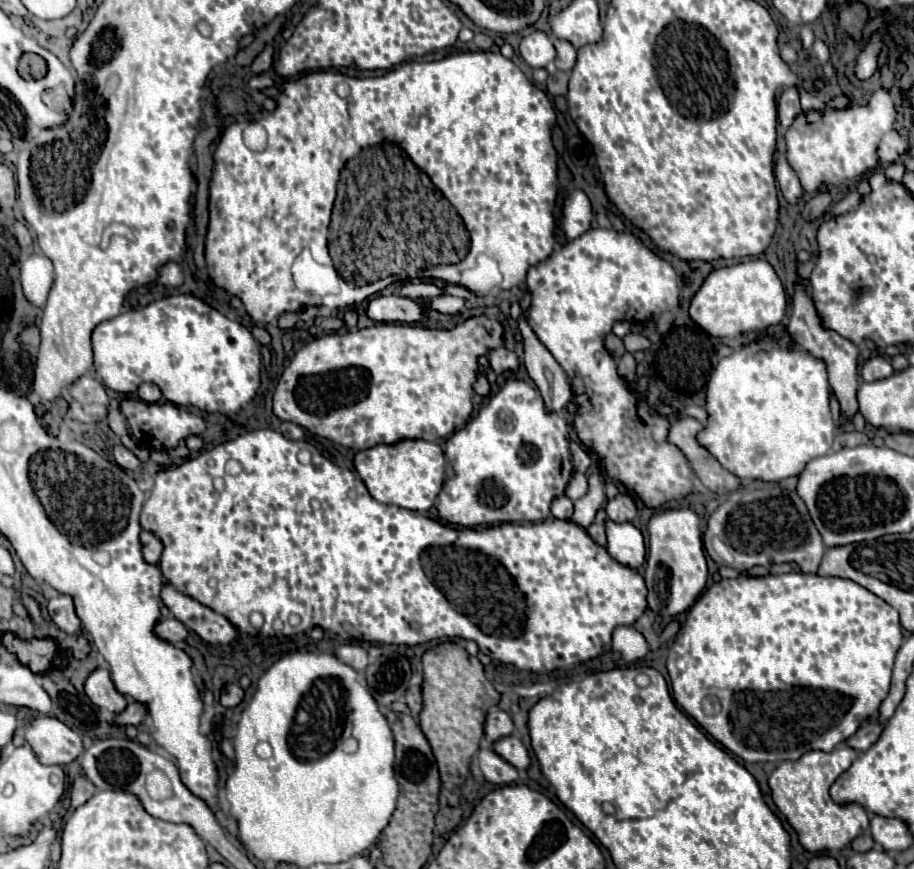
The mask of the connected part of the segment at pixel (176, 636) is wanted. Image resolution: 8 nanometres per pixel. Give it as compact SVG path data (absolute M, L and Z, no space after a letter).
M174 617L172 619L160 619L154 625L154 633L156 633L156 637L160 637L160 639L172 643L172 645L184 641L186 635L188 635L186 627L178 619L174 619Z

